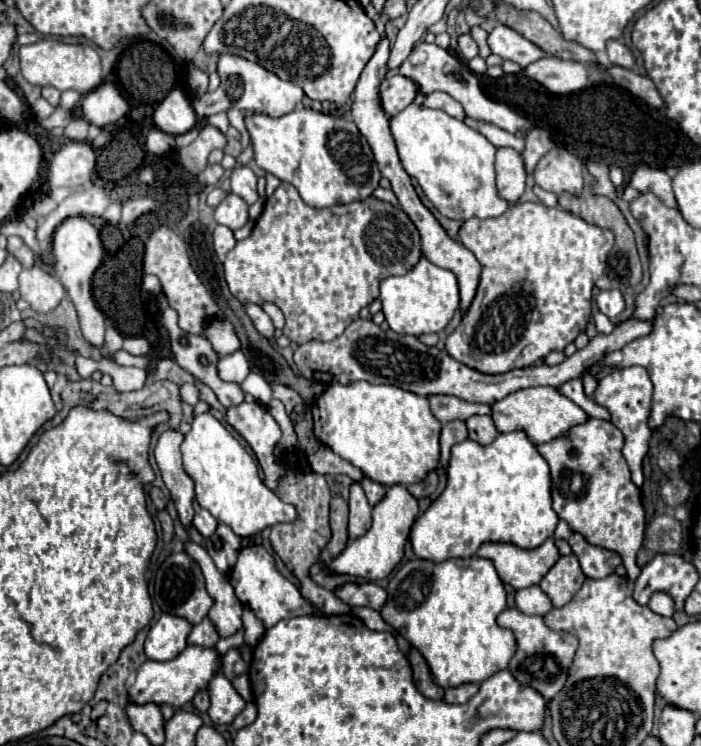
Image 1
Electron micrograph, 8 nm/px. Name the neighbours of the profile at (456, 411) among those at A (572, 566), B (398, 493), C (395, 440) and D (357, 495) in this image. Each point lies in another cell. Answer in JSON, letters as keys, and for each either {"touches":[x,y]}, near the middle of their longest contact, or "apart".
{"A":"apart","B":"apart","C":{"touches":[432,412]},"D":"apart"}

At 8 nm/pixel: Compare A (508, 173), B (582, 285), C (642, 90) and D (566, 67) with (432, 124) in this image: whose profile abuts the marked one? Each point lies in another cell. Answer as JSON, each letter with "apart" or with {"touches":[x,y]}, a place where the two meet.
{"A":{"touches":[495,179]},"B":{"touches":[488,217]},"C":"apart","D":"apart"}

